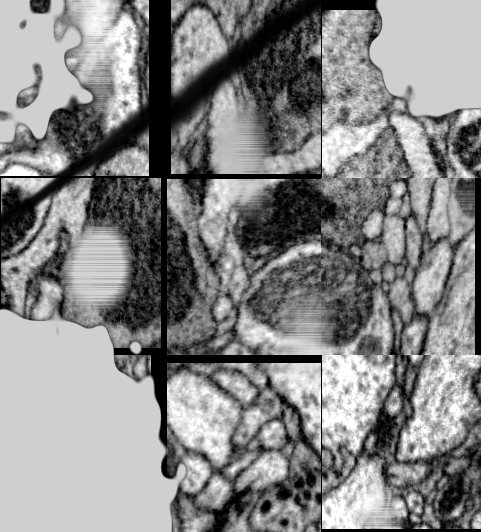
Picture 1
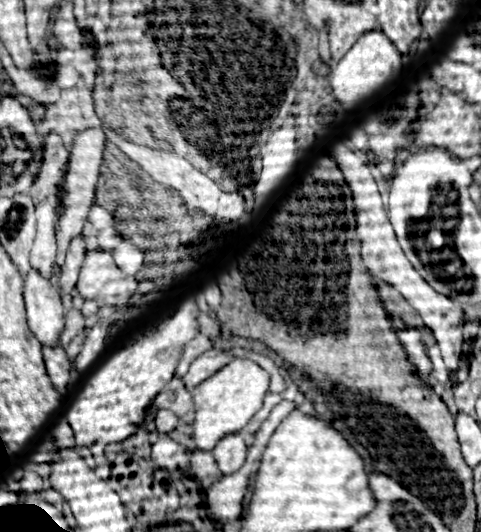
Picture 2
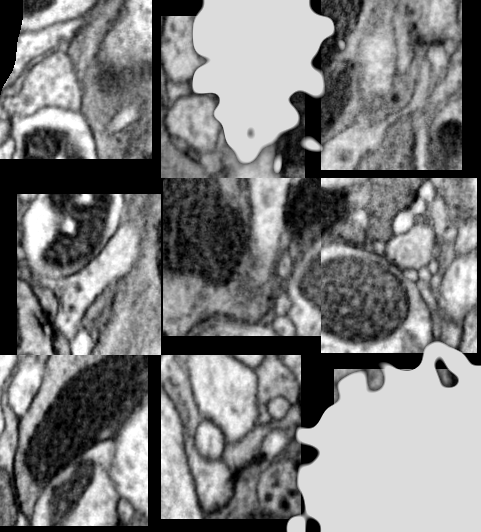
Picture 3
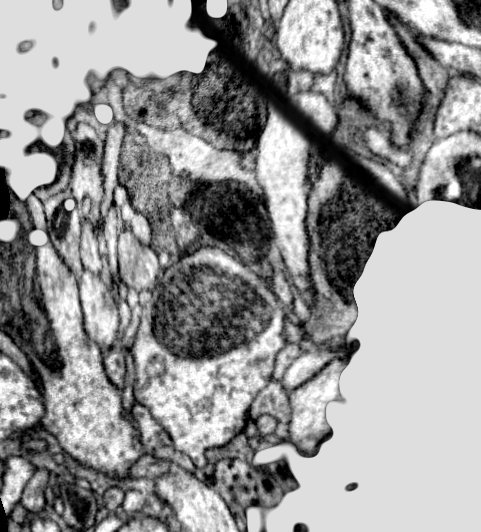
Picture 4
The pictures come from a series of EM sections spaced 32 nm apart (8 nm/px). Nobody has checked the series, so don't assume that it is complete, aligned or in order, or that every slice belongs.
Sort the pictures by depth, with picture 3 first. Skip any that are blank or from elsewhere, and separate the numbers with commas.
3, 4, 2, 1

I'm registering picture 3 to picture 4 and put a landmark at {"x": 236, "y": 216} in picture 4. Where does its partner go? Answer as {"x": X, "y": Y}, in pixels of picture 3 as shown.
{"x": 312, "y": 201}

